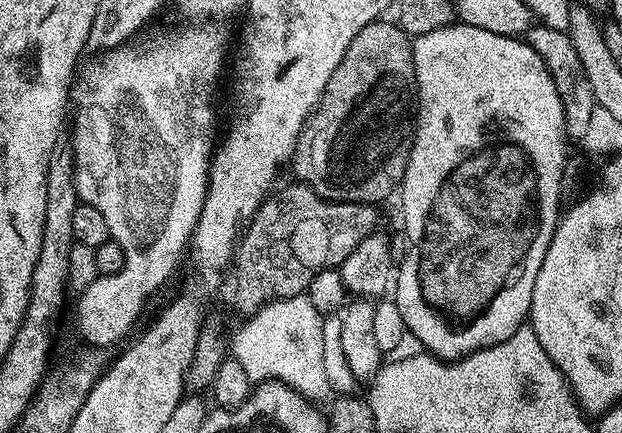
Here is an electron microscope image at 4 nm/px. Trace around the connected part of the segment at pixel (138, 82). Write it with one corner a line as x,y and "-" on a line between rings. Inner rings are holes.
191,24
188,30
183,30
180,34
175,34
172,38
159,38
156,40
152,46
147,46
144,50
138,50
134,44
124,44
116,48
116,50
108,50
102,56
96,57
94,59
95,63
87,70
87,75
83,78
83,91
79,94
79,107
74,107
73,110
73,121
69,126
69,138
71,134
71,143
69,143
69,149
71,151
71,157
75,164
75,191
79,197
80,202
85,204
93,204
93,208
97,208
101,211
101,216
105,216
105,220
109,223
109,232
111,233
111,241
116,242
116,244
121,248
121,252
125,252
125,264
121,268
121,272
116,274
100,274
99,278
89,284
89,288
85,288
78,295
79,298
79,328
83,332
83,338
87,341
86,345
91,348
108,348
107,346
115,345
121,338
126,339
128,337
127,332
129,330
134,331
136,329
135,321
139,318
139,313
142,312
143,308
146,306
147,301
150,300
151,294
155,293
171,276
171,273
179,266
179,253
186,251
188,249
191,234
195,230
195,225
197,220
201,216
201,208
205,204
205,192
207,191
207,173
211,171
211,156
217,145
217,134
215,138
215,97
219,94
219,73
223,70
223,38
219,34
211,35
209,31
206,30
206,25
203,24

